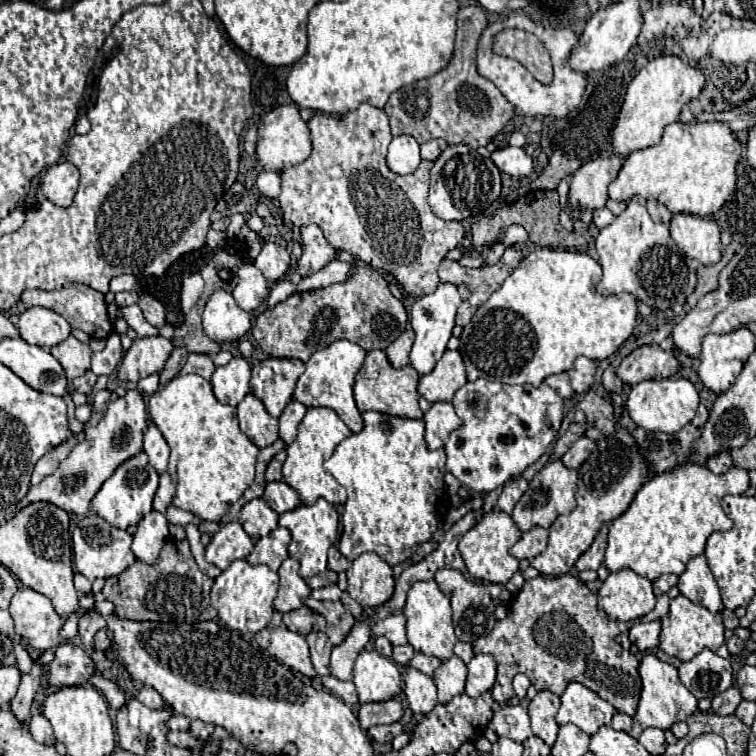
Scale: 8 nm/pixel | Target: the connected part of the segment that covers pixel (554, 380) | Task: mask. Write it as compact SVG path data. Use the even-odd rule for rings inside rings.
M558 373L558 375L550 375L546 381L544 381L548 387L552 387L562 399L572 399L574 391L570 387L570 377L568 373Z

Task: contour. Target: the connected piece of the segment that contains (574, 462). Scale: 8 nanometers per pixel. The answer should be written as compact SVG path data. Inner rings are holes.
M580 437L562 457L562 463L568 469L578 469L590 455L590 451L594 451L594 441L588 437Z

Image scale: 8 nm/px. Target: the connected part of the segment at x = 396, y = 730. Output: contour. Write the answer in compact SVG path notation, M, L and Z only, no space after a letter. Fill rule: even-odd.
M390 723L390 725L376 725L376 727L370 727L368 735L372 741L380 743L380 745L386 745L390 743L396 735L402 733L402 725L400 723Z

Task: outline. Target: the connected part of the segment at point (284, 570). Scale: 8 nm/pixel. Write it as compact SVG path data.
M288 557L278 569L280 589L278 589L278 595L274 599L274 609L280 613L298 609L310 597L310 587L298 575L298 569L300 569L300 563L292 557Z

